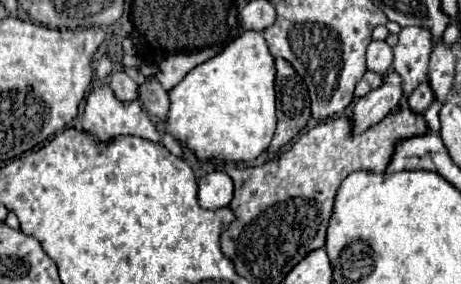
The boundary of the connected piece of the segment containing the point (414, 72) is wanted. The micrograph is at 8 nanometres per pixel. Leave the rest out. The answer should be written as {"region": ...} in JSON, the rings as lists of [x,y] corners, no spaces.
{"region":[[[409,26],[401,30],[399,44],[395,46],[393,70],[401,76],[403,95],[393,112],[397,112],[407,102],[409,94],[421,82],[427,80],[427,66],[429,66],[431,50],[433,50],[433,36],[429,28]]]}

